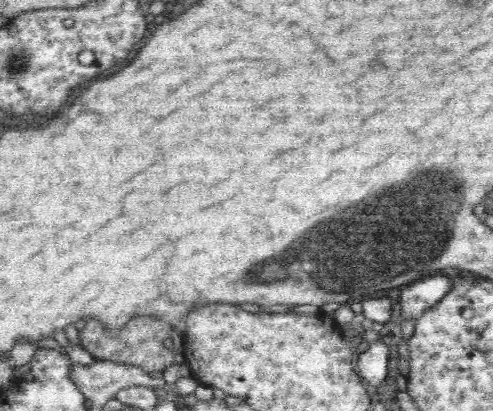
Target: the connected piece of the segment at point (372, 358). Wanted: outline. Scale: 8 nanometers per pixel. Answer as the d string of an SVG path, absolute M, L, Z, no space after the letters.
M370 339L368 350L357 356L359 374L364 381L373 387L381 385L389 373L389 349L381 339Z

